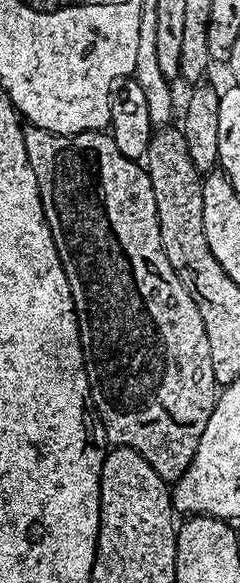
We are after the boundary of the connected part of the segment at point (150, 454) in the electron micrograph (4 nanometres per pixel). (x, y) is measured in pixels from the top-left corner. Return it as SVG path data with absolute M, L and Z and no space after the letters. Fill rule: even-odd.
M27 126L23 137L29 166L37 174L45 222L53 234L75 303L91 402L102 435L104 432L112 445L137 450L162 480L177 481L193 462L197 442L205 434L205 422L209 422L217 399L217 385L201 310L197 310L197 302L189 298L189 290L163 253L153 182L146 167L125 158L106 131L55 136Z

